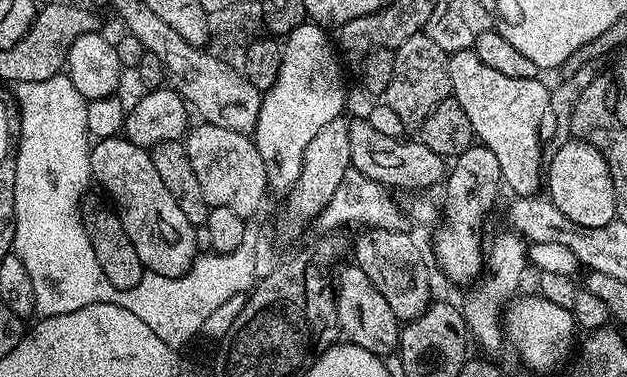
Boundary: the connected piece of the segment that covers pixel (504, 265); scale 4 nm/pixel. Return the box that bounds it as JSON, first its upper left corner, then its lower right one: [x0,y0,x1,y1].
[460,232,528,350]

